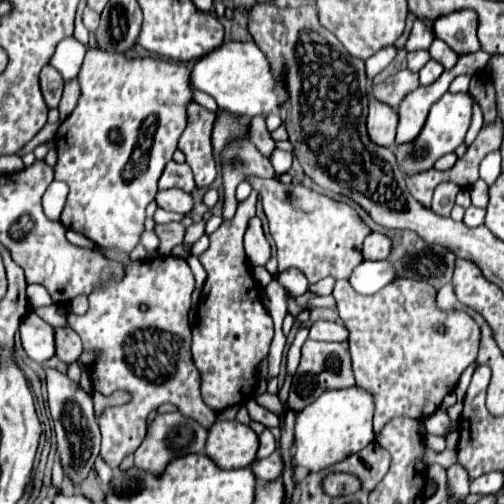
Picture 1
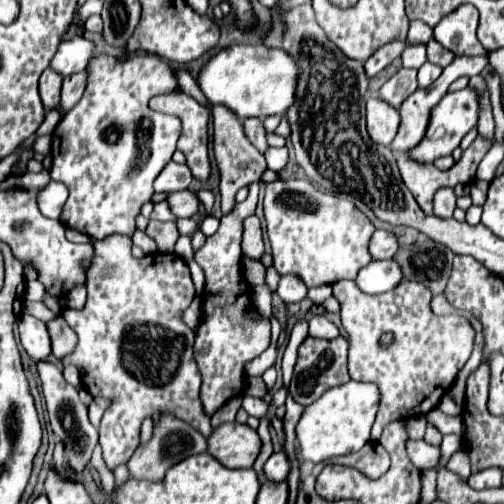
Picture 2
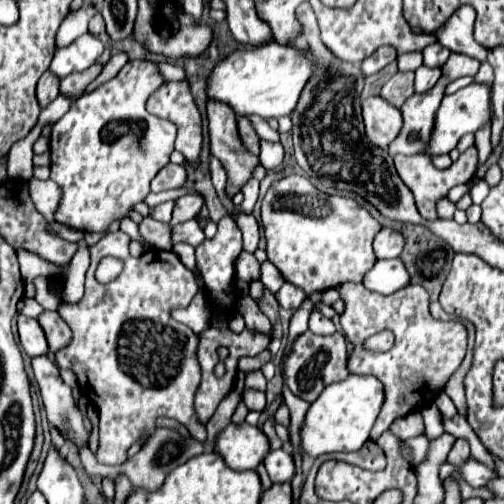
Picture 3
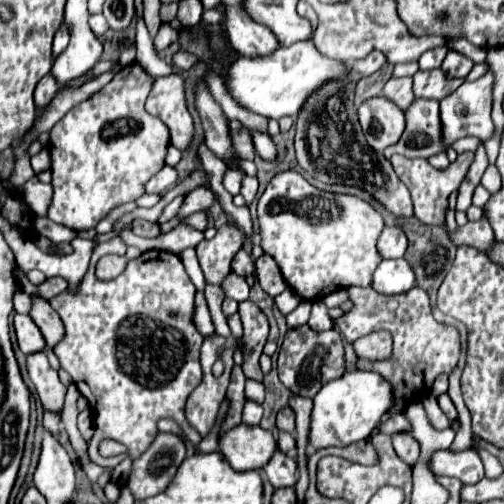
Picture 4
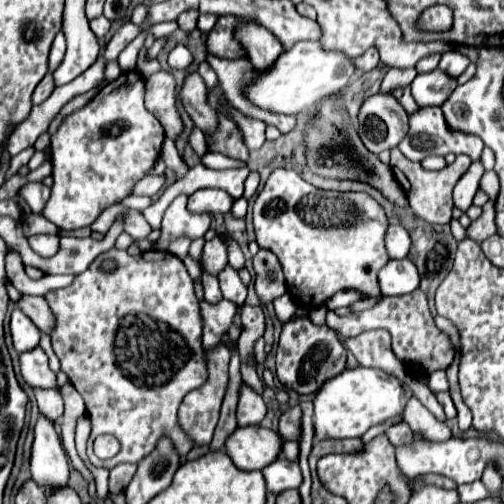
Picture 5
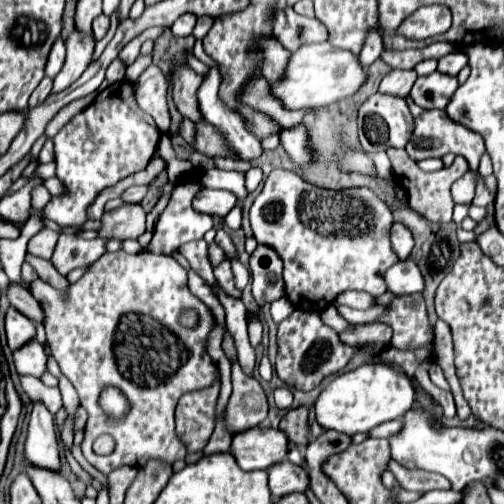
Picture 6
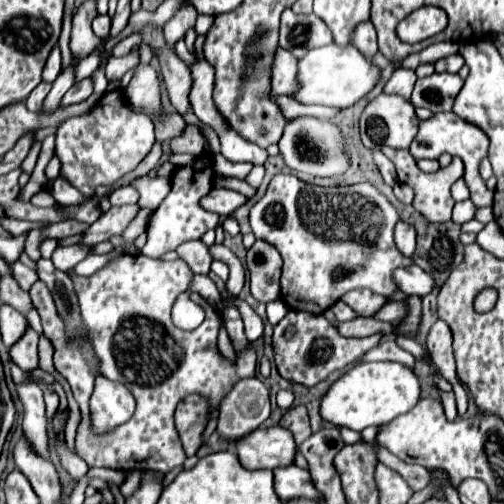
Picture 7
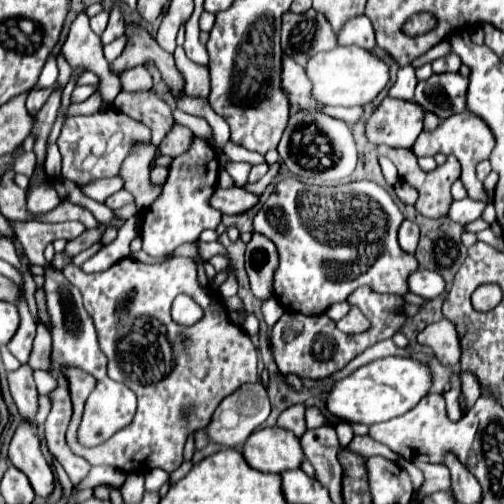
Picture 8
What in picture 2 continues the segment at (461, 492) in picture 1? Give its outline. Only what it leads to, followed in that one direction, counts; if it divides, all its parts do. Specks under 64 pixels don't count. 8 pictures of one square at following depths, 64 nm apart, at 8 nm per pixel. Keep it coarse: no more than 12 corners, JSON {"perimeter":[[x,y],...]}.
{"perimeter":[[462,446],[448,460],[448,470],[470,476],[468,450]]}

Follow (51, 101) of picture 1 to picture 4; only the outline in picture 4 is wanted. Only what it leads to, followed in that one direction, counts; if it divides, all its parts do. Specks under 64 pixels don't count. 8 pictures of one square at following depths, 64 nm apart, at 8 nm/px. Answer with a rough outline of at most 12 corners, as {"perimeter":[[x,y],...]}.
{"perimeter":[[52,74],[38,82],[34,92],[36,106],[44,104],[54,98],[56,84]]}

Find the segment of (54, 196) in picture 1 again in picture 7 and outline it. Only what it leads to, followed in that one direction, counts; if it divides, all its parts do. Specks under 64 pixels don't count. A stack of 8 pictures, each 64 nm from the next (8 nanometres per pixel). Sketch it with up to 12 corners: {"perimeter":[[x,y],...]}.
{"perimeter":[[48,188],[30,198],[34,206],[54,206],[56,200]]}

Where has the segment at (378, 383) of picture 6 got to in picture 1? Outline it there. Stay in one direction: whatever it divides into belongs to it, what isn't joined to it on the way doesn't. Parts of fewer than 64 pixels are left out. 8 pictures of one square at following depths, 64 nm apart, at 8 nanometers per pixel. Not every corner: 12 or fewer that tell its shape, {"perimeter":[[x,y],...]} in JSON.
{"perimeter":[[352,386],[298,412],[298,466],[316,472],[374,440],[374,398]]}

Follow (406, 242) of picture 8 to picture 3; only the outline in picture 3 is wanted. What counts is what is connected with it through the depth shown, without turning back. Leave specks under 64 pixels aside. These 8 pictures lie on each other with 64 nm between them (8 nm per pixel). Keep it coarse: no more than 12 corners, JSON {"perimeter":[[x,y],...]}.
{"perimeter":[[382,228],[374,238],[378,258],[400,258],[404,236]]}

